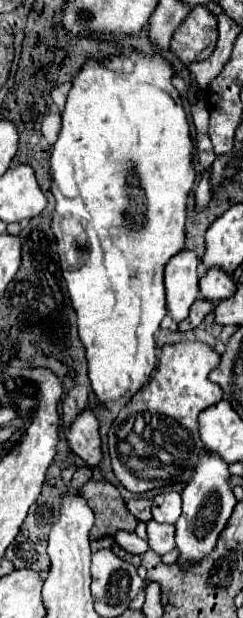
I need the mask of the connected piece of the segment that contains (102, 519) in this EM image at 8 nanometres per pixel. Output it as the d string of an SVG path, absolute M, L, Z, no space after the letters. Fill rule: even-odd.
M90 480L82 486L82 494L96 516L90 540L114 536L118 530L134 532L138 520L126 510L126 504L114 484L108 480Z

